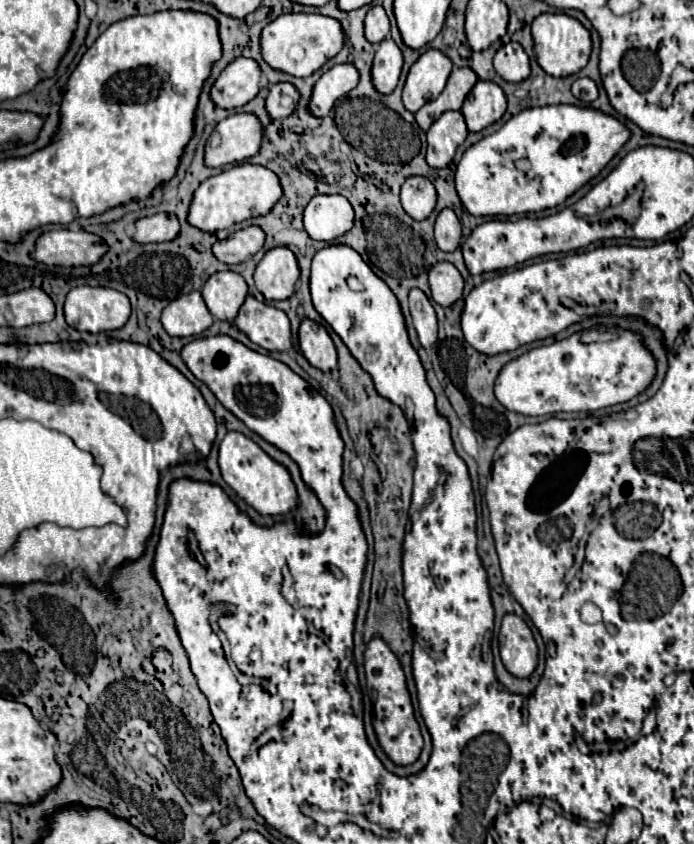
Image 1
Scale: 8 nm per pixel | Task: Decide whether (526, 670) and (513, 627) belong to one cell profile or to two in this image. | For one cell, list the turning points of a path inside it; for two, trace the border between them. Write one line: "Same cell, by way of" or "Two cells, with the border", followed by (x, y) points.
Same cell, by way of (520, 646)

